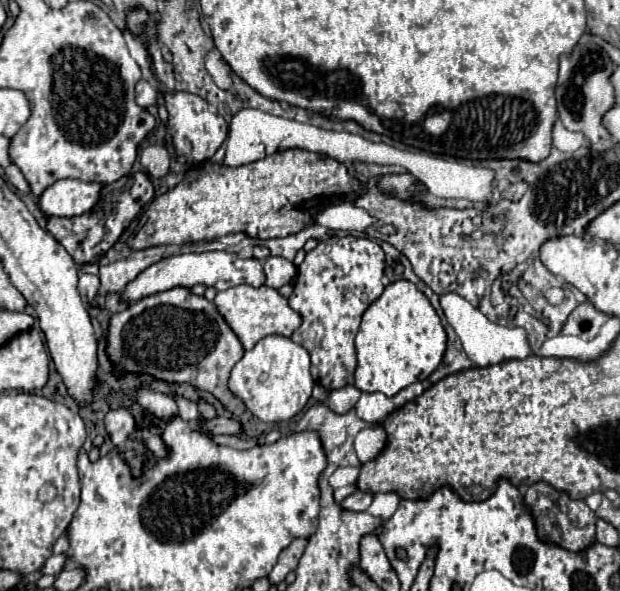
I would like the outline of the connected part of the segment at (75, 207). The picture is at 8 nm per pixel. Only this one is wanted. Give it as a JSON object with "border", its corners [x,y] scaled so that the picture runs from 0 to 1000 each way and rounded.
{"border":[[[94,305],[77,315],[65,335],[61,352],[74,365],[129,365],[152,352],[161,335],[165,311],[132,305]]]}

